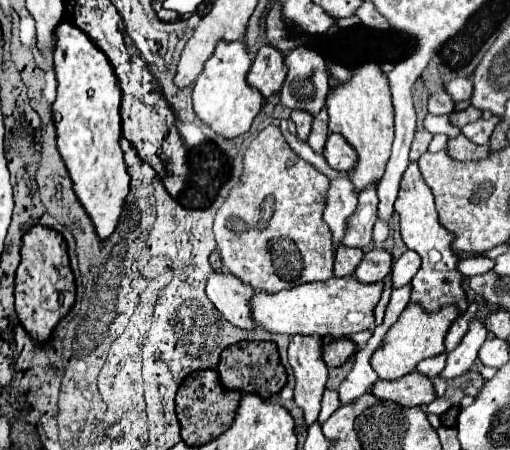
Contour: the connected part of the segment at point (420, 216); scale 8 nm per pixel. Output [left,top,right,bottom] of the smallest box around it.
[395,163,469,313]

